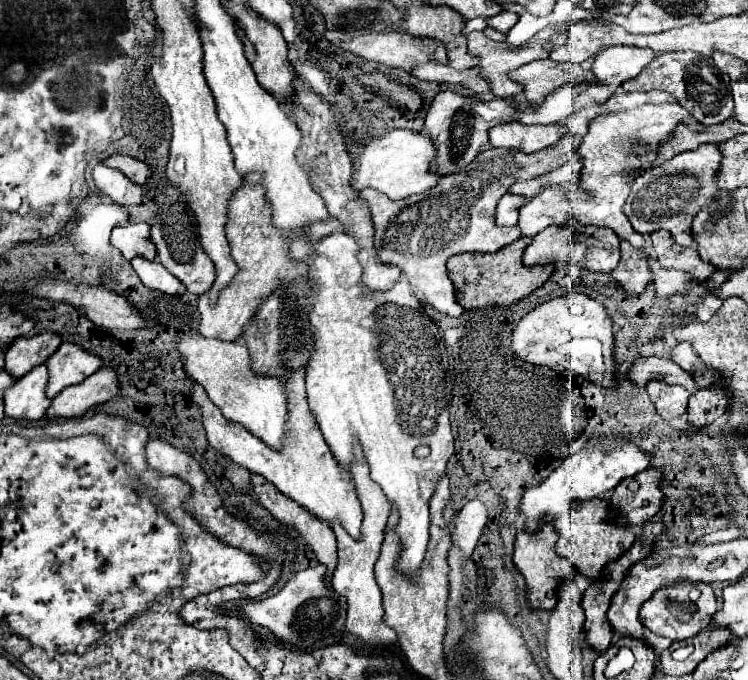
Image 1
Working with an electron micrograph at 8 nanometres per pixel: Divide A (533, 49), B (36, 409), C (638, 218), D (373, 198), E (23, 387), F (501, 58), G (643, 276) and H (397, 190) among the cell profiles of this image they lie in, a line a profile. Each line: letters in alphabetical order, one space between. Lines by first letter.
A F
B E
C
D
G
H

